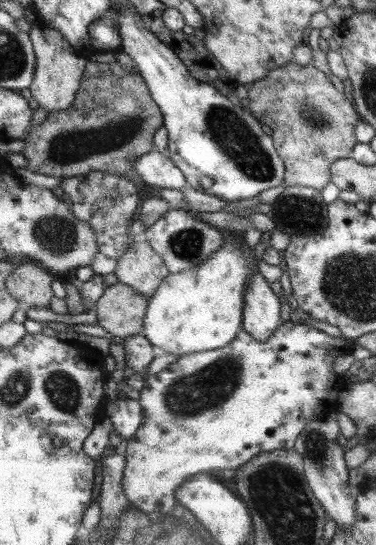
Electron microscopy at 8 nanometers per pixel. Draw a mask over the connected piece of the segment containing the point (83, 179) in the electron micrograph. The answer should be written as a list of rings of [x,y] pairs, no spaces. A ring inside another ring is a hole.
[[[88,171],[79,176],[66,177],[59,185],[59,192],[67,198],[74,213],[94,229],[98,252],[109,258],[118,258],[126,253],[127,247],[140,237],[127,238],[129,220],[139,206],[139,190],[134,182],[115,173]]]

